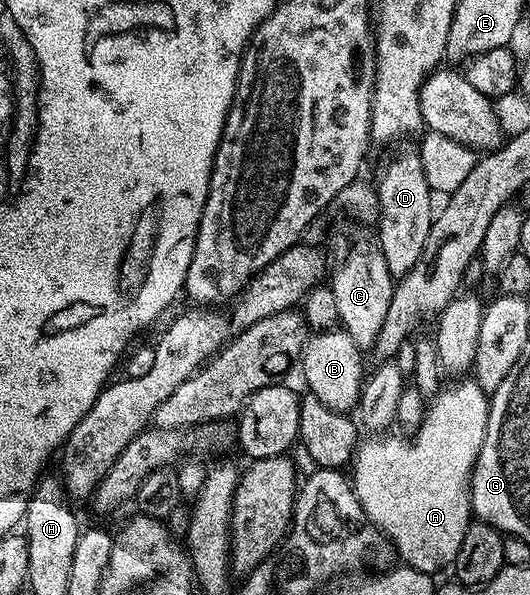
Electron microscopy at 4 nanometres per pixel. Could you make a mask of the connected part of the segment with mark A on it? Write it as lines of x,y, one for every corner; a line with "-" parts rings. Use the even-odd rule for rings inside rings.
455,380
452,386
443,386
439,394
436,395
434,401
426,407
423,422
419,425
419,429
414,431
410,436
404,436
402,433
392,432
384,433
382,436
371,436
368,440
360,441
353,459
353,467
355,466
355,474
353,473
353,485
355,487
355,495
361,504
361,508
365,512
365,516
374,526
376,526
385,537
390,538
392,544
395,545
395,553
406,565
411,566
414,570
420,570
426,574
434,575
435,570
443,570
452,565
457,556
457,552
461,548
461,540
465,540
465,532
467,525
473,520
473,511
471,508
471,473
475,467
477,456
483,447
483,441
487,435
487,412
489,409
489,396
482,390
479,383
474,380
-
395,494
419,494
412,502
407,502
404,506
399,506
395,510

